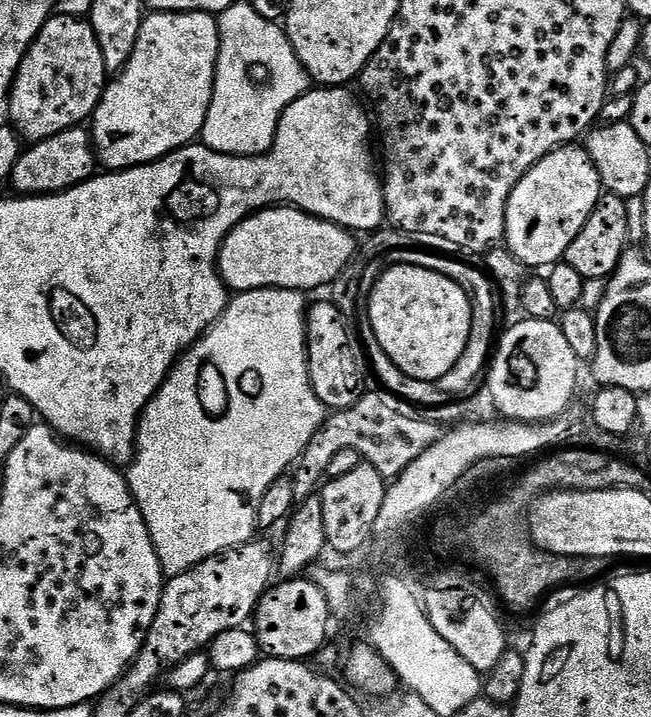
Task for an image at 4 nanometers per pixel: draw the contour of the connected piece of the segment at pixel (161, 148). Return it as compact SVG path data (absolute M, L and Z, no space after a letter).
M152 12L145 15L144 24L138 34L138 42L134 54L128 59L128 64L119 73L120 76L111 81L105 87L104 97L96 107L96 113L91 118L90 131L94 143L94 151L98 157L98 164L101 169L110 172L125 172L127 168L137 168L143 164L152 164L155 160L163 160L172 152L180 148L186 148L203 133L204 123L210 110L210 102L214 94L214 82L216 81L216 63L220 53L220 25L215 15L207 12Z

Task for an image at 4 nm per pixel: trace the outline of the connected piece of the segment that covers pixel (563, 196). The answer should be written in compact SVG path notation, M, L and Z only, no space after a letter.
M587 147L555 148L523 176L510 194L504 231L508 251L518 257L528 270L544 270L561 263L570 242L574 242L582 226L586 226L601 195L600 175Z

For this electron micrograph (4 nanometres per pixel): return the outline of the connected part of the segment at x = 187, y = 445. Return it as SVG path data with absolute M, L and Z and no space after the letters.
M259 288L253 292L233 295L229 299L227 310L180 357L176 367L168 373L164 385L157 390L156 396L140 415L140 427L136 430L136 454L126 475L132 497L136 499L136 505L142 510L142 518L150 530L150 538L156 547L165 577L171 578L189 572L206 558L217 556L219 552L239 549L240 545L249 543L255 537L252 535L258 532L257 508L263 495L276 479L285 475L299 461L300 455L307 450L307 444L323 427L326 409L318 394L314 394L314 386L308 373L308 325L304 300L305 293L285 288Z

